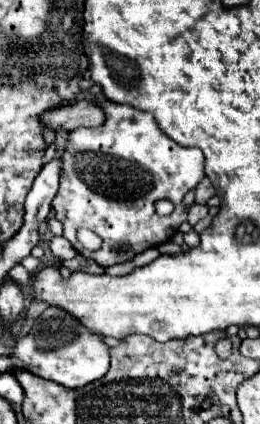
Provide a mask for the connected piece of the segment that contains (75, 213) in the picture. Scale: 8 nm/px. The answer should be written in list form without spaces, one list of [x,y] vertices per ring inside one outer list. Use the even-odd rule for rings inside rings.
[[[96,100],[96,104],[104,110],[106,122],[104,122],[102,126],[98,126],[98,128],[76,128],[76,130],[70,132],[68,142],[66,142],[66,146],[64,146],[64,150],[62,150],[62,156],[60,156],[60,160],[62,160],[60,190],[58,190],[56,198],[52,200],[52,208],[54,208],[54,212],[56,212],[56,218],[58,218],[58,220],[62,222],[62,226],[64,226],[64,238],[66,238],[84,258],[90,258],[90,260],[98,262],[100,266],[108,268],[108,266],[112,266],[112,264],[132,260],[134,254],[138,254],[138,252],[142,252],[142,250],[146,250],[146,248],[158,246],[158,244],[162,244],[162,242],[166,242],[166,240],[170,240],[170,238],[174,236],[174,232],[178,230],[178,226],[186,220],[186,208],[182,206],[184,194],[190,192],[190,190],[194,190],[196,184],[204,178],[204,154],[202,154],[198,148],[184,148],[184,146],[176,144],[172,138],[168,138],[164,132],[160,132],[158,124],[156,124],[156,120],[154,120],[154,116],[152,116],[152,112],[144,112],[144,110],[138,110],[138,108],[130,106],[130,104],[116,104],[116,102],[108,102],[108,100]],[[158,200],[170,200],[170,202],[174,204],[174,212],[172,212],[170,216],[158,216],[158,214],[156,214],[156,208],[154,208],[154,204],[156,204]],[[80,228],[88,228],[88,230],[96,232],[96,234],[102,238],[102,248],[98,248],[98,250],[94,250],[94,252],[92,252],[92,250],[86,250],[86,248],[78,242],[78,238],[76,238],[76,232],[78,232]],[[122,246],[126,248],[124,252],[120,252]]]

